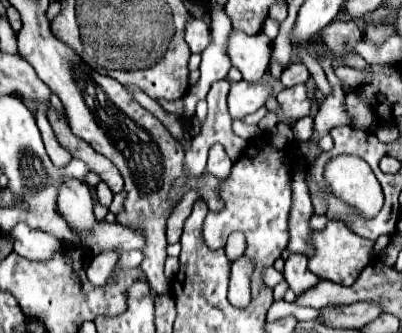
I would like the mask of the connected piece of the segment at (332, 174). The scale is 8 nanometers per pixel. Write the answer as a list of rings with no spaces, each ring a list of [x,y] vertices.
[[[339,155],[325,167],[325,181],[329,191],[345,203],[357,207],[365,217],[379,213],[383,193],[371,167],[353,155]]]

